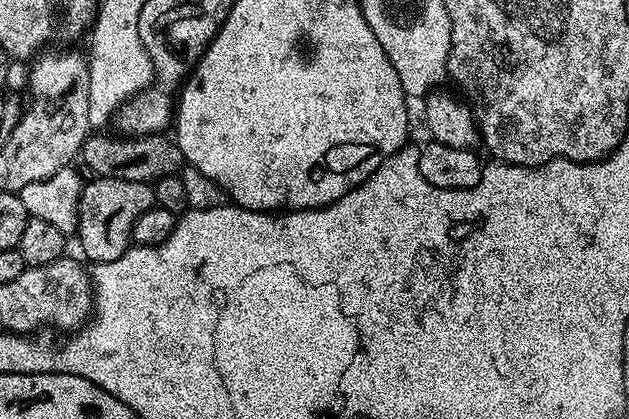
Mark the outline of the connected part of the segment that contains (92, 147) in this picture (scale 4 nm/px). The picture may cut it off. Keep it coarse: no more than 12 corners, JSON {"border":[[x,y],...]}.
{"border":[[88,135],[95,176],[154,185],[185,161],[174,139]]}

